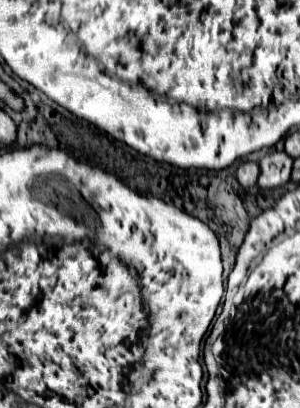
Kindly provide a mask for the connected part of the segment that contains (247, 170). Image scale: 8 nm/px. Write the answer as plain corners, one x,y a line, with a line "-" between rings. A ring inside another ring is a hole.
244,161
238,165
236,169
236,179
242,187
252,187
256,185
256,179
258,179
258,165
252,163
252,161

